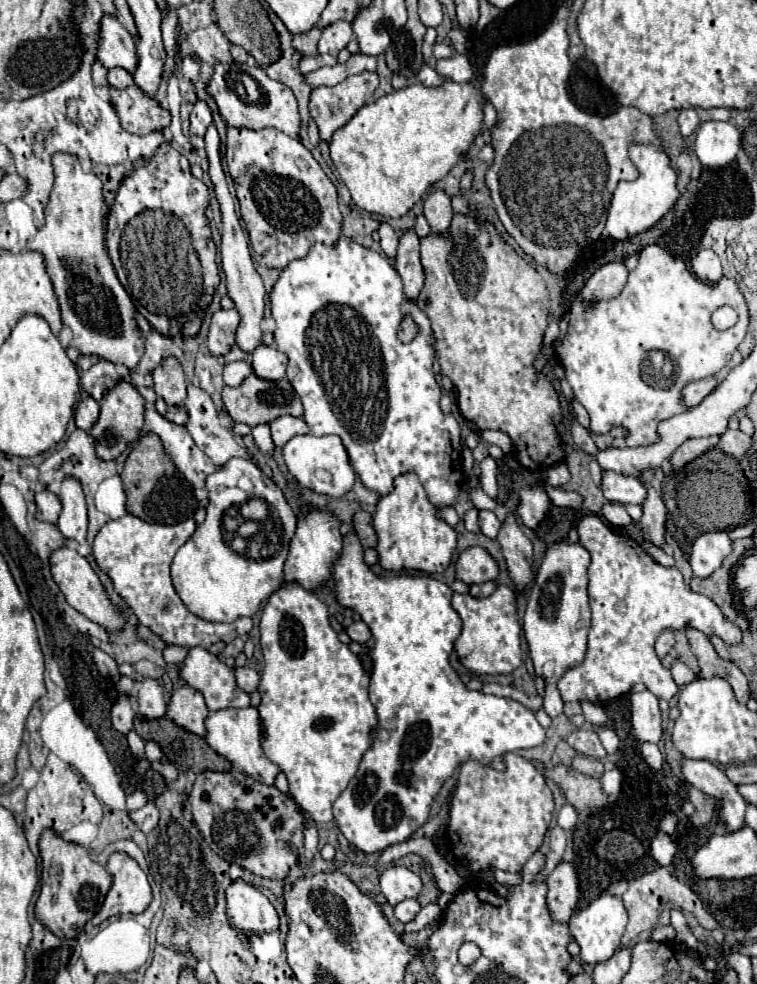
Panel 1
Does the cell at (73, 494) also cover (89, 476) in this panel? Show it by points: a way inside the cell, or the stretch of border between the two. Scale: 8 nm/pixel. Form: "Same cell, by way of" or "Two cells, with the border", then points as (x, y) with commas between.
Two cells, with the border (59, 483), (64, 478), (68, 478), (68, 476), (75, 476), (82, 483), (89, 516), (86, 541)

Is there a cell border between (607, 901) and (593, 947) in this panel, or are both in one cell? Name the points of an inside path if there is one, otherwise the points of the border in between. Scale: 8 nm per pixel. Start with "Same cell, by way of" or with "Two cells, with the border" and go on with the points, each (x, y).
Same cell, by way of (592, 934), (595, 945)

